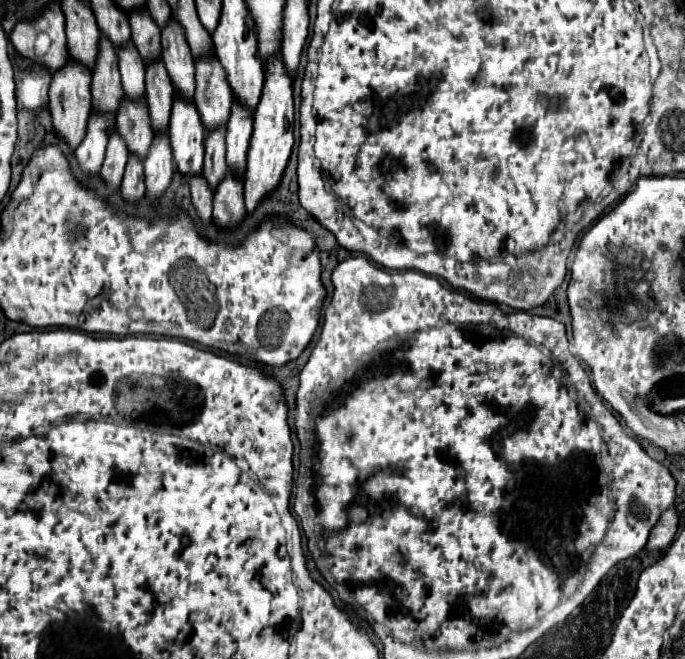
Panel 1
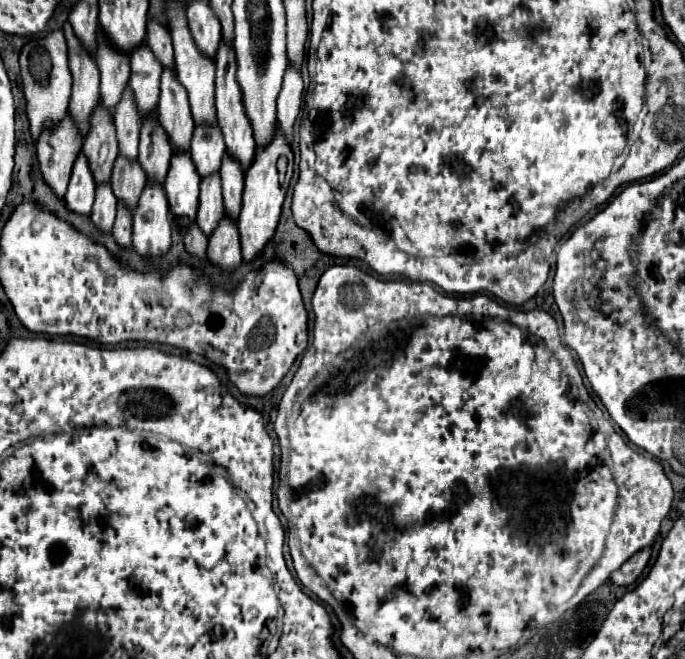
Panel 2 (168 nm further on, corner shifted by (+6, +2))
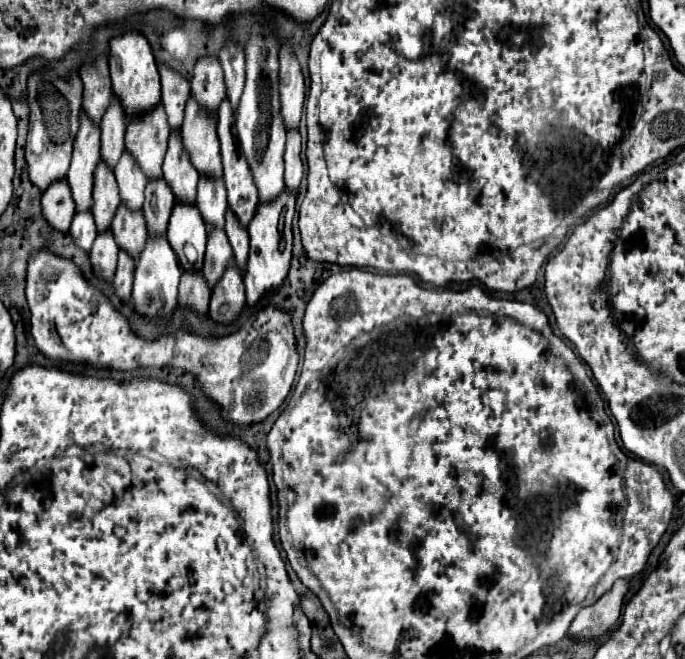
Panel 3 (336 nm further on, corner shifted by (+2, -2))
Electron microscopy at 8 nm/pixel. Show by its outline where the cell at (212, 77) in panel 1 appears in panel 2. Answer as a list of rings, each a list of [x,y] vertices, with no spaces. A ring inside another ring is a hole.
[[[217,125],[195,127],[191,141],[191,159],[201,179],[219,173],[223,155],[225,155],[225,143],[219,127]]]

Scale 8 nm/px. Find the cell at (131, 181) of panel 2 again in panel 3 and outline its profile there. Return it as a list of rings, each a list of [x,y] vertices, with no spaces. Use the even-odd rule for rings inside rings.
[[[121,203],[113,217],[111,231],[115,235],[117,245],[125,251],[131,251],[137,259],[139,251],[143,249],[143,243],[147,239],[147,223],[145,223],[143,211],[141,209],[133,211],[125,203]]]

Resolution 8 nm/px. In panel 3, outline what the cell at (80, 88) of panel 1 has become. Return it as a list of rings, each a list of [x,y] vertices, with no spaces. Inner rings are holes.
[[[65,179],[53,181],[43,191],[43,217],[59,231],[69,231],[71,215],[75,213],[75,201],[71,199],[71,189]]]

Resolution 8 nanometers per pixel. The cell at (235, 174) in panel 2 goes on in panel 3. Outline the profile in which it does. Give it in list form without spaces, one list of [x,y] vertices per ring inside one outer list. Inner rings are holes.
[[[227,209],[225,213],[225,233],[229,237],[229,243],[233,247],[233,257],[235,263],[239,263],[239,269],[245,269],[247,263],[247,251],[249,251],[249,235],[247,229],[243,229],[243,225],[239,223],[239,219],[235,217],[235,213],[231,213]]]

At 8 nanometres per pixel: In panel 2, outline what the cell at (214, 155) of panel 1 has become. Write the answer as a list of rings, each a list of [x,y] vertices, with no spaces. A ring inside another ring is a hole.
[[[211,175],[201,179],[201,195],[199,195],[199,211],[197,211],[197,225],[199,229],[211,237],[215,231],[215,223],[223,217],[223,197],[221,197],[221,179],[219,175]]]

